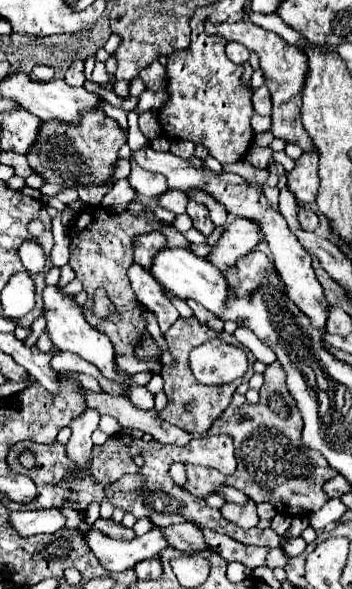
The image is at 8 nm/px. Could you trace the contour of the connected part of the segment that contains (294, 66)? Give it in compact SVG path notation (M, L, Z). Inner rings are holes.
M206 22L206 32L208 34L220 34L226 40L236 40L244 46L248 46L248 50L258 52L260 56L260 66L264 70L264 78L266 78L266 86L270 88L272 94L272 134L282 138L286 142L298 144L304 152L314 152L316 146L312 142L312 138L308 136L308 132L302 126L300 120L300 106L302 106L302 86L306 82L306 74L308 74L308 56L304 52L300 52L296 46L288 44L282 36L278 36L276 32L268 32L252 22L236 22L236 24L208 24Z

